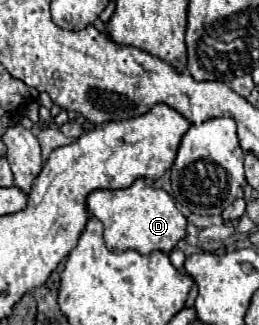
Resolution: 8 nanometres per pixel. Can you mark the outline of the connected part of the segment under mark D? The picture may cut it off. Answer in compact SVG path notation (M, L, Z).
M138 178L130 188L124 190L92 192L88 196L88 212L104 224L104 242L110 250L136 250L140 254L162 250L170 254L174 246L186 238L188 220L172 196L162 188L148 186L144 178Z

